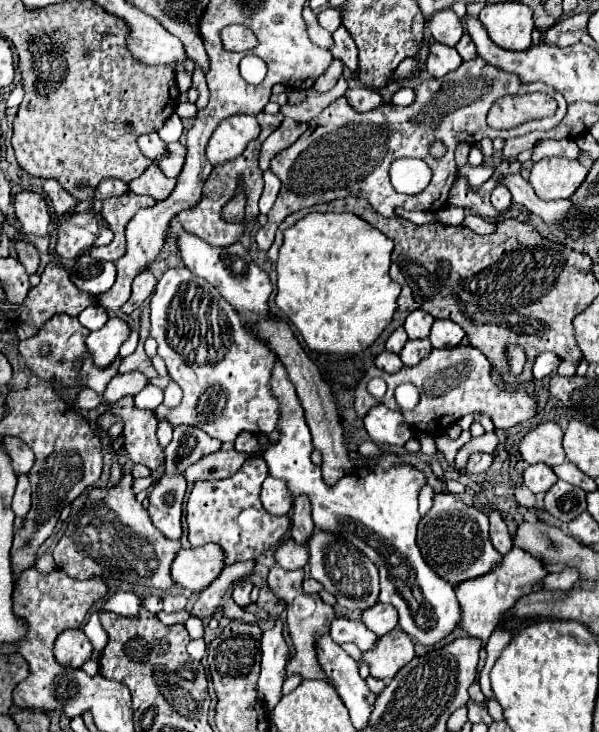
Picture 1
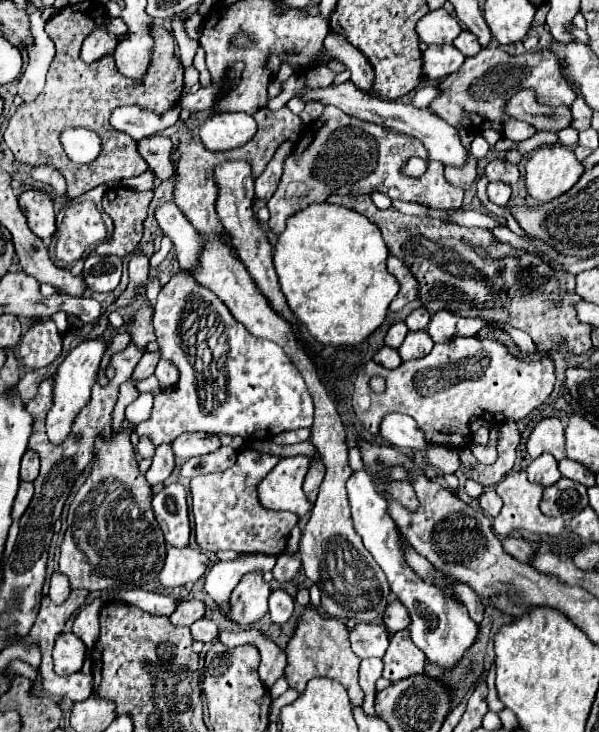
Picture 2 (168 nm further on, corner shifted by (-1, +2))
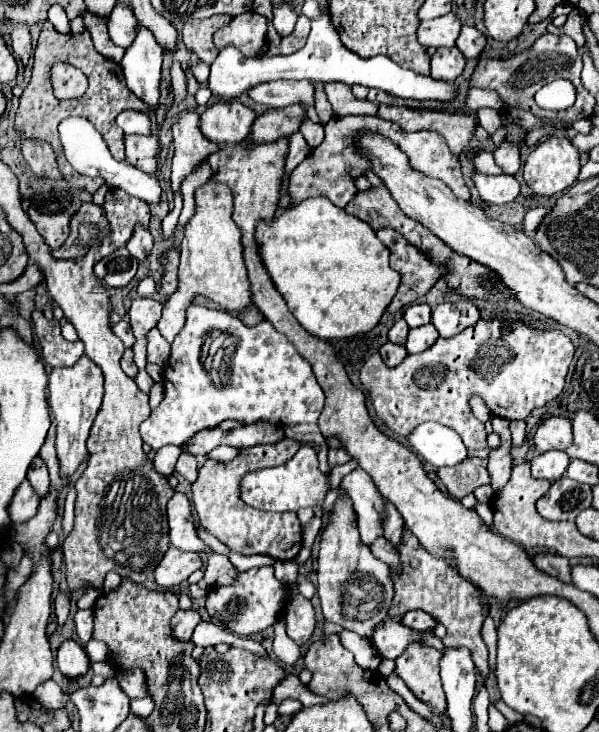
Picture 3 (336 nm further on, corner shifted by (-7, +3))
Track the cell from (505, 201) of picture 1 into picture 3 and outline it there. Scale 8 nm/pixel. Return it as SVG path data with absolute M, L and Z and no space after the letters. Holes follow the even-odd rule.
M474 171L472 173L472 183L478 189L482 201L494 203L494 205L504 205L510 203L518 197L520 193L520 183L512 175L484 175Z

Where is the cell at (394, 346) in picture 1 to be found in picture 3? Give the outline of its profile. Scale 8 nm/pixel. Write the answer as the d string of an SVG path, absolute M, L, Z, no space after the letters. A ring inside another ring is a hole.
M404 319L396 321L394 327L392 327L390 333L388 333L388 335L390 335L390 341L392 341L392 343L398 343L398 345L404 345L408 331L410 331L410 327L408 327L408 323L406 323Z

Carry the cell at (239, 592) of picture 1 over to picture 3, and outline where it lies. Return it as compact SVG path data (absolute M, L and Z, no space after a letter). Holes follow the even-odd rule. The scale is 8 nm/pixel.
M274 567L248 569L240 573L240 577L236 577L232 585L212 587L206 597L206 609L212 621L244 637L272 627L282 617L286 605L288 605L288 587L274 577Z

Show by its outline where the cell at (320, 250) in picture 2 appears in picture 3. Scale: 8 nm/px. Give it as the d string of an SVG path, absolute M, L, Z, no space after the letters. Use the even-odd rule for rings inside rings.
M326 197L306 199L286 209L270 223L258 221L254 241L264 269L278 293L284 297L288 309L294 313L298 323L318 339L344 339L370 331L380 321L400 285L400 275L388 265L388 247L376 237L374 229L348 215L344 209L338 209Z

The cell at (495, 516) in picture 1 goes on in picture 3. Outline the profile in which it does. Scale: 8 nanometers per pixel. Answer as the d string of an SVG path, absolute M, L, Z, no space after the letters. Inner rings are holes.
M544 553L544 555L538 555L538 557L534 559L534 565L536 565L540 571L544 571L544 573L548 573L548 575L552 575L552 577L564 581L564 583L572 583L570 563L568 563L566 557Z

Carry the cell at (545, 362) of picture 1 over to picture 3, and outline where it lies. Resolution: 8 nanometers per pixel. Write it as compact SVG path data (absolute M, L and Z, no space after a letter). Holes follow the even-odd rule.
M470 301L442 303L432 309L432 325L442 337L454 337L462 329L474 325L480 319L480 311Z

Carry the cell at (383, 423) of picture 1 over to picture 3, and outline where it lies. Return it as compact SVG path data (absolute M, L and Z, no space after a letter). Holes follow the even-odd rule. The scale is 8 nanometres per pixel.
M422 423L408 437L414 451L432 467L458 465L468 457L466 445L454 429L440 423Z

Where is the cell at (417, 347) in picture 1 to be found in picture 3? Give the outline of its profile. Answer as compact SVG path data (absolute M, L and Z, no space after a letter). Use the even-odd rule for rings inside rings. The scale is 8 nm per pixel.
M432 323L424 325L424 327L416 327L416 329L410 329L408 333L408 341L406 341L406 351L408 353L420 353L420 351L426 351L428 347L432 347L438 339L438 331Z

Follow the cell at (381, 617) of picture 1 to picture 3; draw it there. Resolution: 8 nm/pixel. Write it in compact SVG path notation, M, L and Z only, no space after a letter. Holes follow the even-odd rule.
M412 611L412 613L406 613L404 619L402 619L404 625L410 625L412 629L416 631L428 631L428 629L434 629L436 627L436 619L424 611Z

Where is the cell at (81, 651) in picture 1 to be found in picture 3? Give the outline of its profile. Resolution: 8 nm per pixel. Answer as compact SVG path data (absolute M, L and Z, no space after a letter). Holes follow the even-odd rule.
M68 639L60 645L56 661L58 661L58 669L68 679L78 679L78 677L86 675L86 671L90 667L90 661L88 661L84 647L72 639Z

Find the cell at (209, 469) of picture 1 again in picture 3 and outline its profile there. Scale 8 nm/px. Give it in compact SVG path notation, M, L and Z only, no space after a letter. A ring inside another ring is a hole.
M220 445L220 447L214 447L210 451L210 459L214 461L232 461L236 457L238 449L236 447L230 447L230 445Z

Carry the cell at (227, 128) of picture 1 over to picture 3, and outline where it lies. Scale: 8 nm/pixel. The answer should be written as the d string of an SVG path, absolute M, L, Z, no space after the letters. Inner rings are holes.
M218 101L200 115L200 129L212 143L240 143L250 135L256 113L236 101Z

